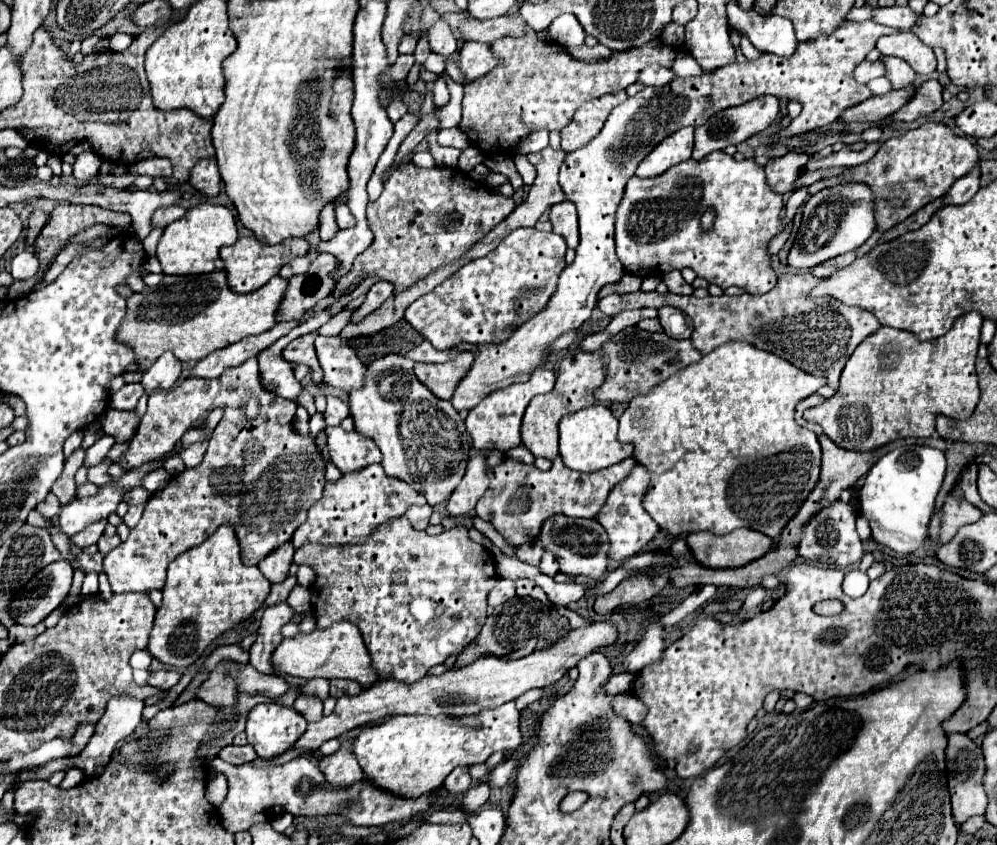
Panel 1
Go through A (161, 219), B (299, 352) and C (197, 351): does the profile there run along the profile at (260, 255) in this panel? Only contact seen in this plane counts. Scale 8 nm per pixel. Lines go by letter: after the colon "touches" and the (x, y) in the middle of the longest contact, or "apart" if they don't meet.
A: apart
B: apart
C: touches (244, 293)

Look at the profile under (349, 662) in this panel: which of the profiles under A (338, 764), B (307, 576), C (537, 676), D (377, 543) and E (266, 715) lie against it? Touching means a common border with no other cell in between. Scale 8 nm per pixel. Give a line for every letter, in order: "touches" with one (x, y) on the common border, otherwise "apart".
A: apart
B: apart
C: touches (370, 685)
D: touches (362, 638)
E: apart

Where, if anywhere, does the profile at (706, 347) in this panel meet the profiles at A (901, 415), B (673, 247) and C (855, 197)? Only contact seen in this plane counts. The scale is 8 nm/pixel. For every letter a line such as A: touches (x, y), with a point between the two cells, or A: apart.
A: touches (852, 353)
B: touches (765, 292)
C: touches (802, 271)

